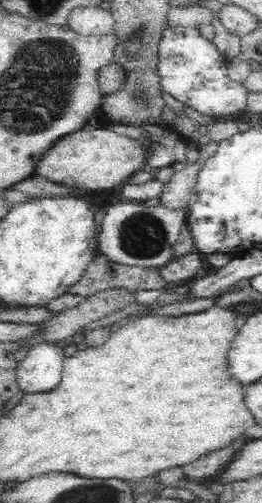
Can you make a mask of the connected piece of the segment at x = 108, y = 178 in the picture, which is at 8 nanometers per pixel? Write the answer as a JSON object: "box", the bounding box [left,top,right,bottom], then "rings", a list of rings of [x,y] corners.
{"box":[34,125,149,191],"rings":[[[85,125],[81,129],[67,133],[40,157],[34,175],[50,179],[65,187],[87,189],[89,191],[117,188],[136,172],[146,168],[149,155],[143,140],[135,140],[129,135],[116,133],[113,129],[93,128]]]}

